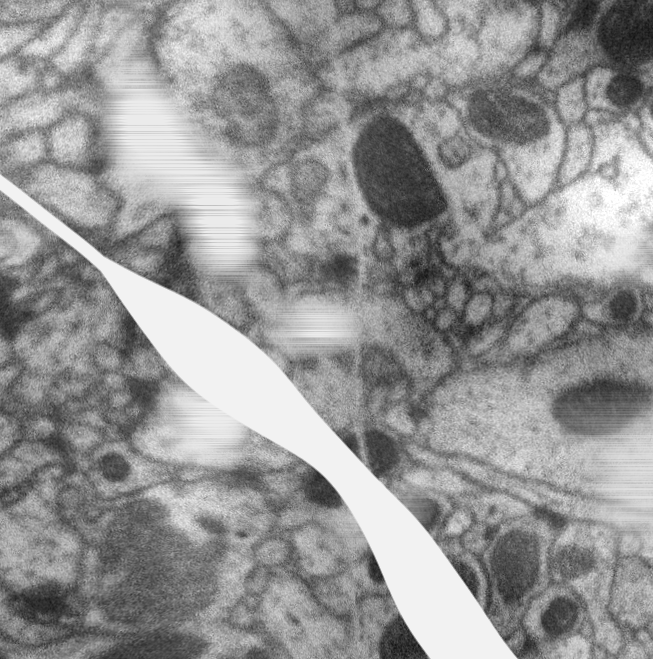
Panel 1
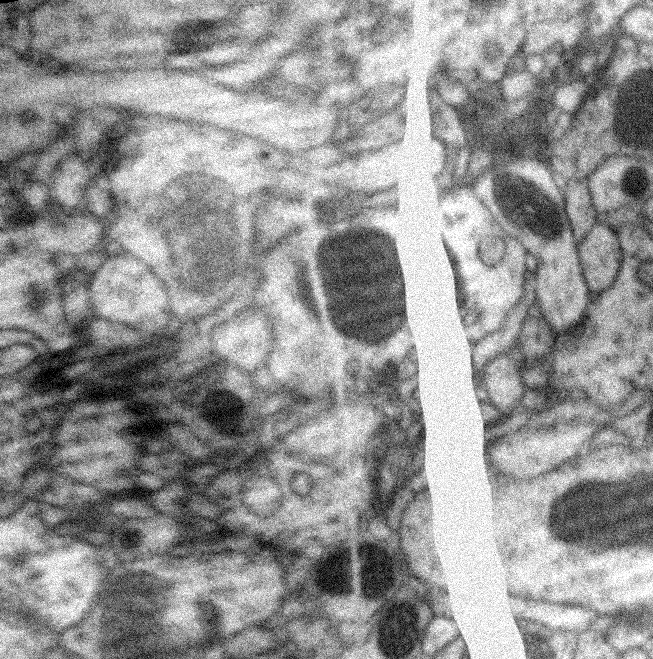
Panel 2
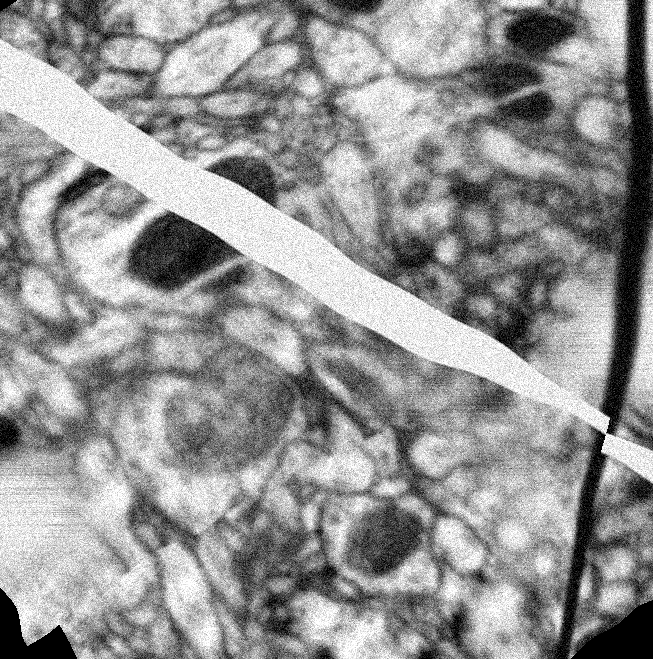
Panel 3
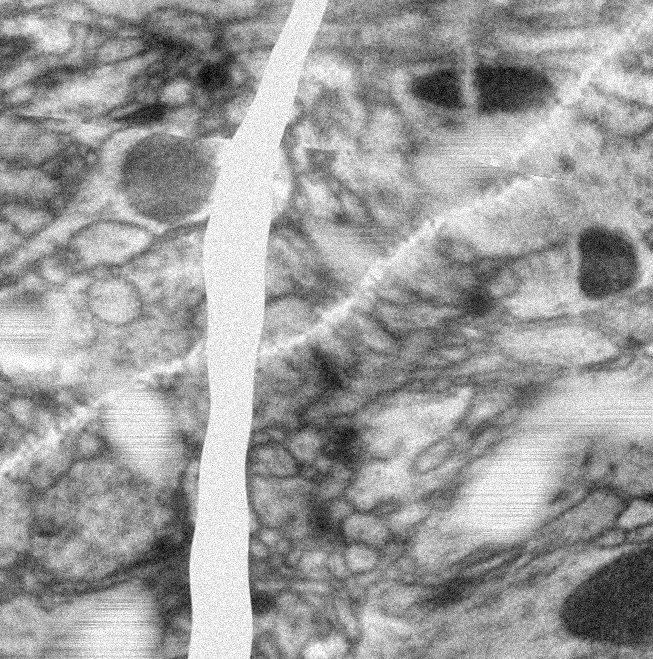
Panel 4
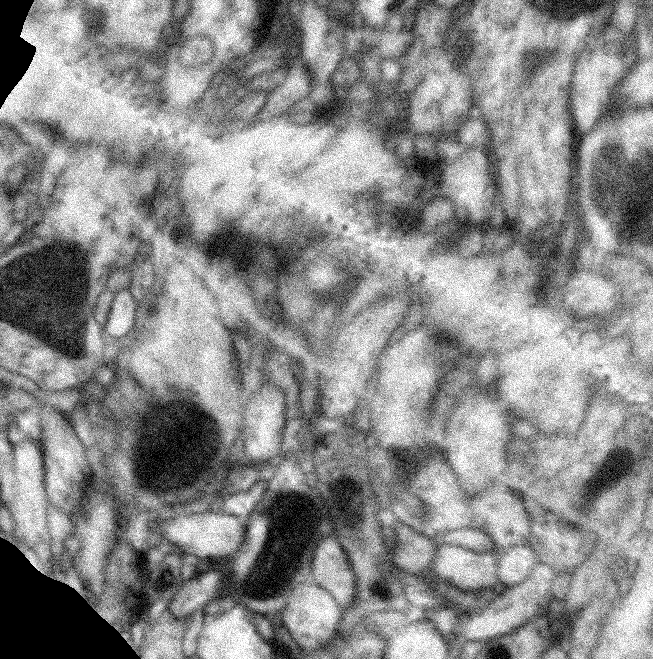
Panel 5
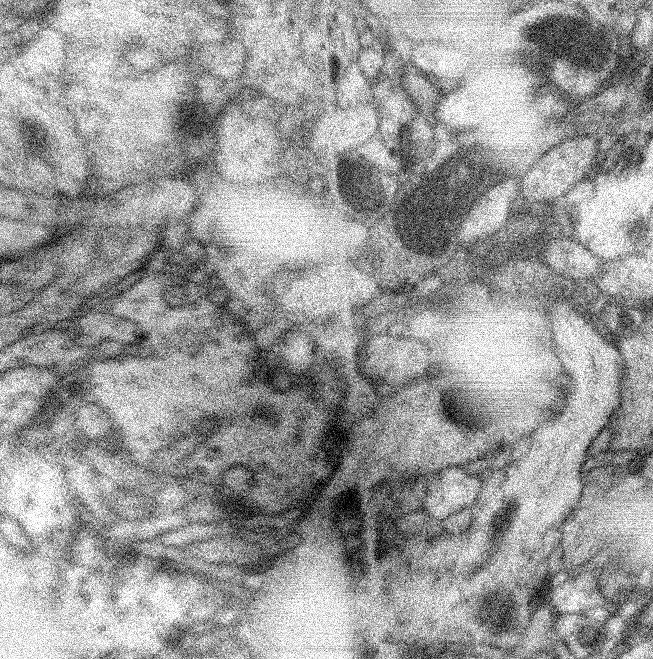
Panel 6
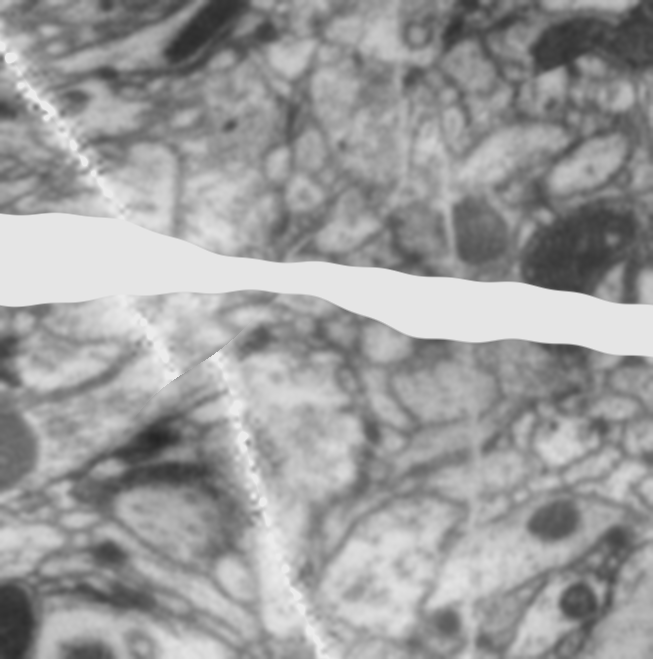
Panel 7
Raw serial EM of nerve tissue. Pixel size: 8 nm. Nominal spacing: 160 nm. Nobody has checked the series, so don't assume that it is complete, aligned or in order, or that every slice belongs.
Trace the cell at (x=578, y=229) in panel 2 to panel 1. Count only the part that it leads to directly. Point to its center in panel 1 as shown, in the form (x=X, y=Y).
(x=570, y=102)

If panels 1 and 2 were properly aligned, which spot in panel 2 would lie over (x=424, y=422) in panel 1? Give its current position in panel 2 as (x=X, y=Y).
(x=409, y=530)

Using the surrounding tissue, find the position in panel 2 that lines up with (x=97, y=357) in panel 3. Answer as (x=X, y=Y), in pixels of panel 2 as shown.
(x=304, y=167)

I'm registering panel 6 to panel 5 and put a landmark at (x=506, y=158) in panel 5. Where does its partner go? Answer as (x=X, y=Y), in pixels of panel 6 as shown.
(x=114, y=280)

